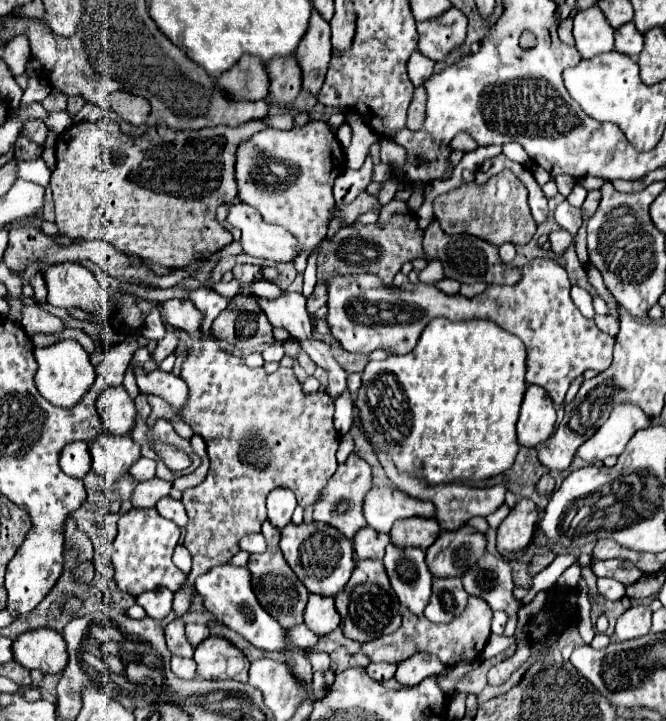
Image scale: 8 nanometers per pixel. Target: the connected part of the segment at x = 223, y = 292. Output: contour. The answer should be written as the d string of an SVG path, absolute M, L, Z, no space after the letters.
M232 280L231 282L219 281L210 284L209 287L221 296L227 298L234 298L234 296L238 296L238 294L242 294L242 292L244 292L244 288L240 286L240 282L238 282L238 280Z

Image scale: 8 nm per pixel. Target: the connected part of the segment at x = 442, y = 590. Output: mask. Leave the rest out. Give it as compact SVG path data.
M434 578L432 580L432 596L428 606L424 608L424 616L430 622L442 624L460 616L468 602L468 594L464 592L458 578Z

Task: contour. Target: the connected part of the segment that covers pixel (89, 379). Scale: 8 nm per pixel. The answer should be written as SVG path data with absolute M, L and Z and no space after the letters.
M62 340L46 348L36 348L34 358L38 364L34 376L36 388L50 404L72 408L72 404L76 404L76 400L80 400L80 396L84 396L84 392L88 392L88 388L94 384L96 370L90 362L88 352L76 340Z

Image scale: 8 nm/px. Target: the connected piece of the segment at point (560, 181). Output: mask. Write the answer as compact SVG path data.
M566 174L556 176L554 182L556 182L556 186L558 186L558 192L560 192L564 198L572 192L572 188L574 188L574 184L576 184L576 180L574 180L572 176L566 176Z

